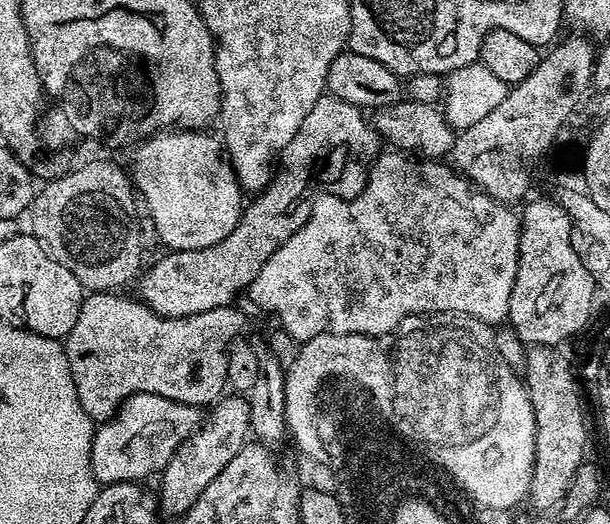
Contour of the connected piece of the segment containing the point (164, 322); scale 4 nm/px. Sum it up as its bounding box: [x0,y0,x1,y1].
[64,291,245,424]

